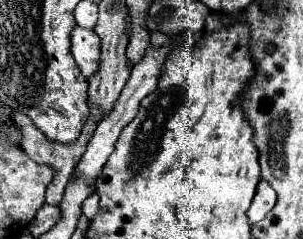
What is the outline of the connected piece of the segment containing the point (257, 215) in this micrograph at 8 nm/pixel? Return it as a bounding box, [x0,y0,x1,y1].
[248,179,276,223]

